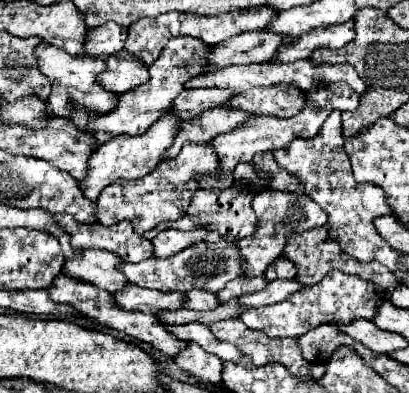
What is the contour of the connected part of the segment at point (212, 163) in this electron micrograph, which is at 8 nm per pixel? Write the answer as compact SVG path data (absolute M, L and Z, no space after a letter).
M184 144L176 158L162 160L146 176L130 182L120 180L112 184L112 188L104 188L104 192L98 198L96 220L102 222L104 226L112 226L120 220L128 220L140 236L162 222L180 220L180 216L184 216L188 208L188 200L192 198L192 192L198 190L196 176L204 172L212 172L212 176L220 172L220 162L216 160L214 148L210 144Z

